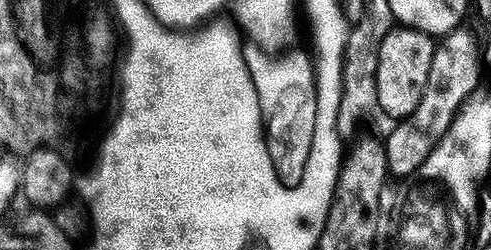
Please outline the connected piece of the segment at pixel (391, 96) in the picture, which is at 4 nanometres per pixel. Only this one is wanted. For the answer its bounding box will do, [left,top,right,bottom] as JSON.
[376,26,436,121]

